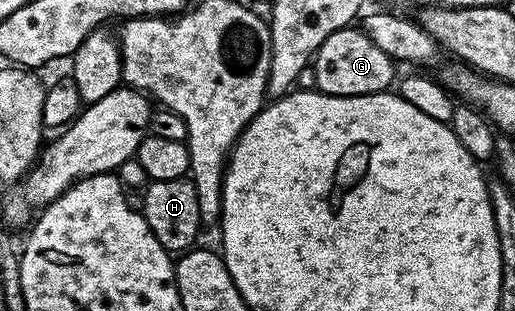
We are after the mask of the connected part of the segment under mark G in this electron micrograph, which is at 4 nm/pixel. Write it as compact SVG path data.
M349 25L330 33L330 37L326 37L326 41L322 41L310 66L316 82L315 90L321 91L324 95L341 95L342 97L378 95L387 92L391 88L388 86L391 85L392 78L394 78L393 83L397 78L396 68L398 68L394 60L384 53L363 29L356 25Z

